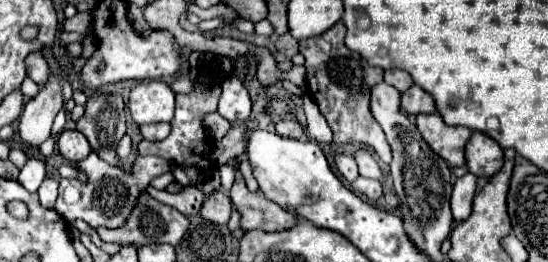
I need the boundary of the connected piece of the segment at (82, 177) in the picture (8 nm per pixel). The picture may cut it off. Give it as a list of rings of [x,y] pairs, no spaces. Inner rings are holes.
[[[64,164],[59,167],[60,177],[67,177],[67,179],[79,179],[79,181],[87,181],[87,175],[77,167],[77,165]]]

